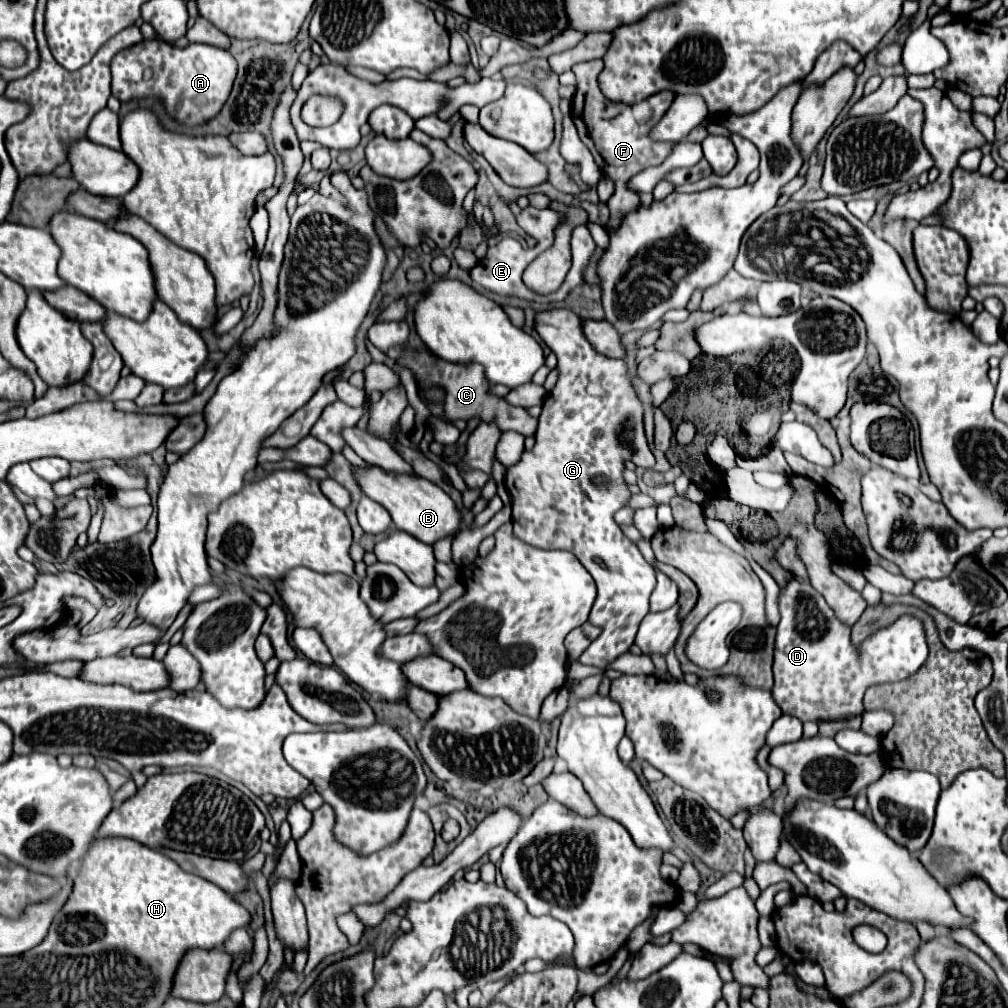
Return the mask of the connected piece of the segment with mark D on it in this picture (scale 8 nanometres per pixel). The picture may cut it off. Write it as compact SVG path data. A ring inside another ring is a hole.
M790 580L780 592L780 624L774 650L774 686L772 696L784 714L796 716L802 722L836 722L864 712L862 698L868 686L884 682L902 682L916 674L928 658L928 642L922 620L912 614L898 616L892 624L878 628L858 646L850 642L850 626L834 616L826 600L806 580Z

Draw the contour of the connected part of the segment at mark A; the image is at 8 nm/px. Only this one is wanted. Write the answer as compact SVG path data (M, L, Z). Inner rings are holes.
M142 40L136 46L118 52L112 60L112 96L120 102L150 94L158 96L164 100L166 110L188 126L204 124L220 112L232 90L234 78L234 56L228 50L200 42L192 42L186 48L172 48L164 40ZM148 66L154 68L154 76L150 80L144 78L144 70Z

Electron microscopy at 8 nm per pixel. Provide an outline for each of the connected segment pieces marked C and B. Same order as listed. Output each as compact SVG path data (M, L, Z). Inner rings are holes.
M406 352L400 360L402 366L410 368L416 374L418 386L434 386L440 384L446 388L446 418L448 422L454 420L470 420L472 416L480 416L480 420L494 420L498 426L502 426L502 430L514 430L522 436L534 436L536 434L536 424L538 420L532 418L528 414L526 408L514 408L510 404L506 404L502 398L490 396L488 394L488 380L484 378L484 370L478 364L472 364L472 368L462 366L462 364L450 364L446 360L440 360L432 354L426 352Z
M354 468L356 480L360 484L360 490L376 500L378 504L382 504L394 524L412 534L414 538L422 540L424 544L436 544L442 538L452 538L460 532L460 524L462 524L462 514L456 508L454 500L436 484L432 484L426 478L420 476L404 476L404 474L394 474L394 472L384 472L382 468L370 468L370 470L362 470L362 468Z

